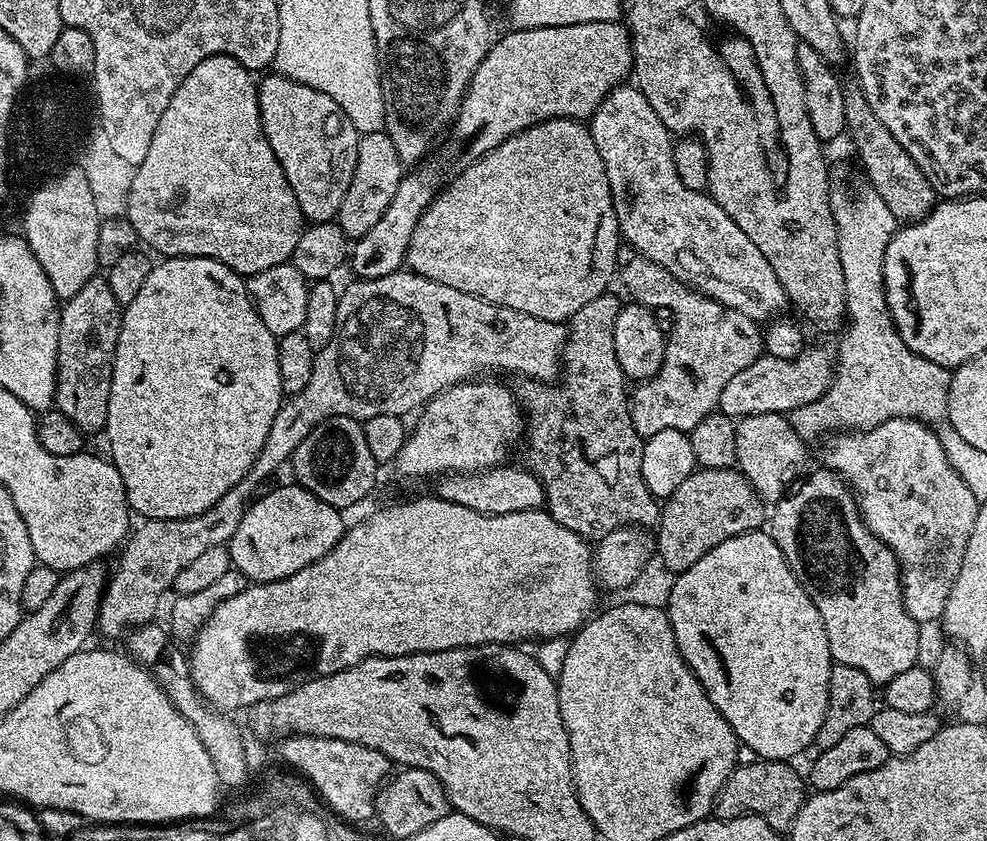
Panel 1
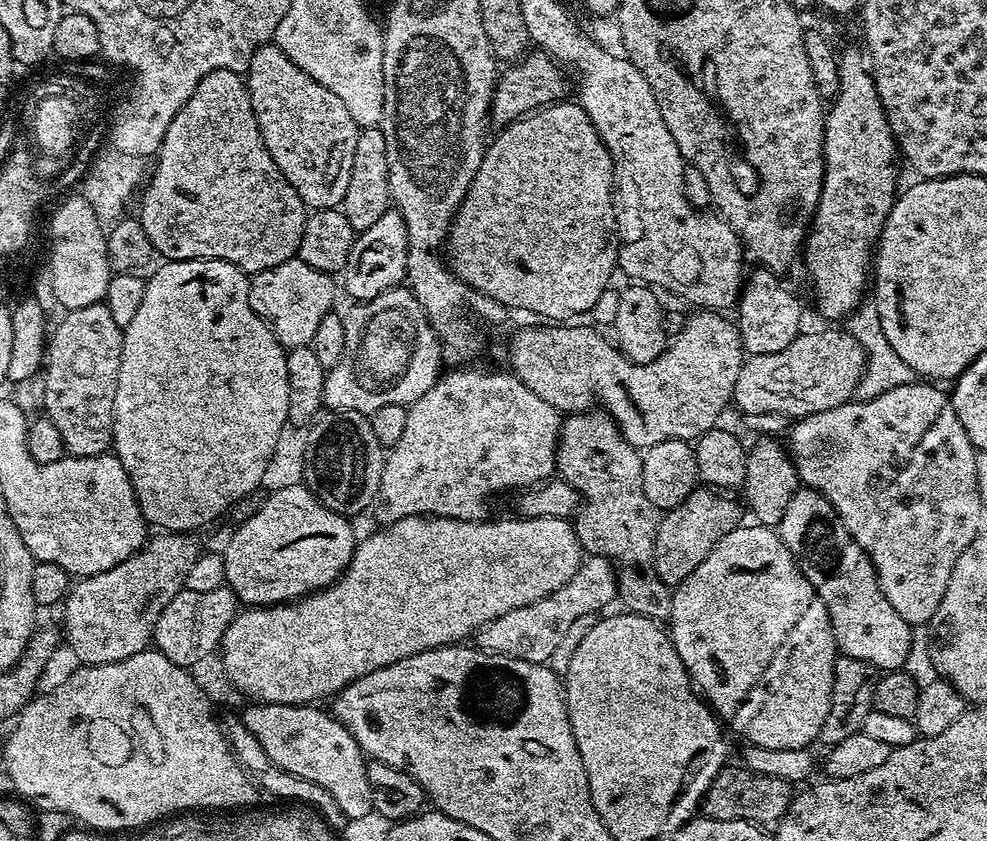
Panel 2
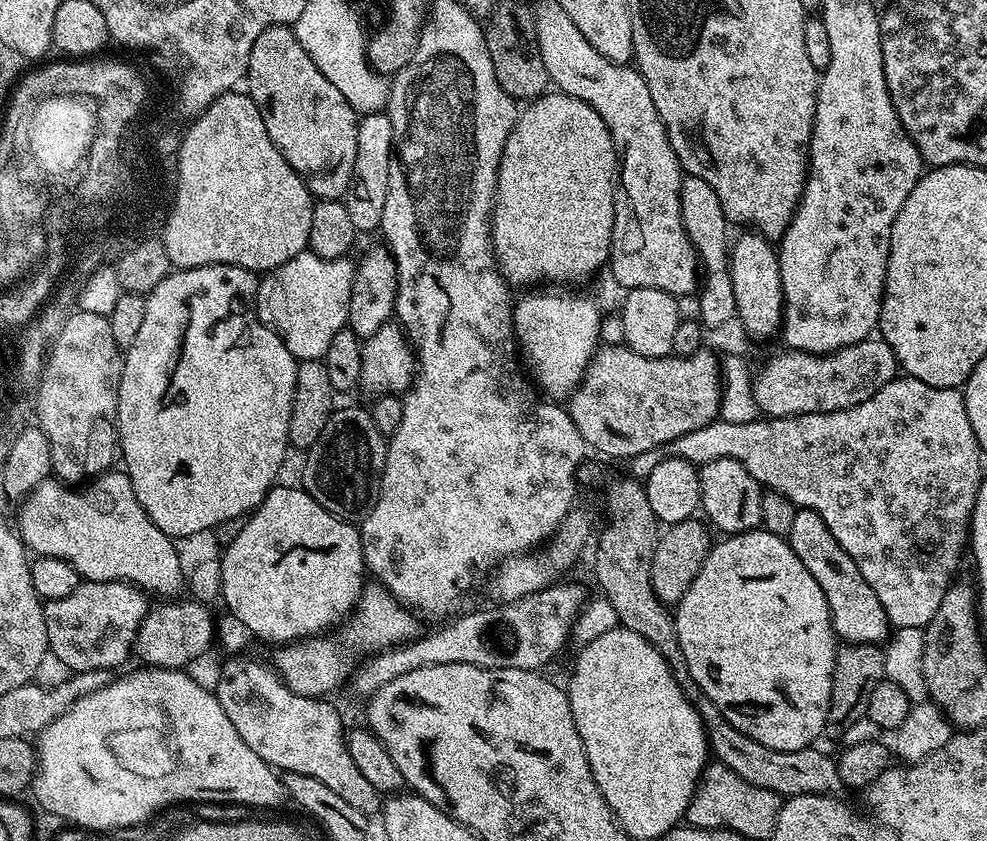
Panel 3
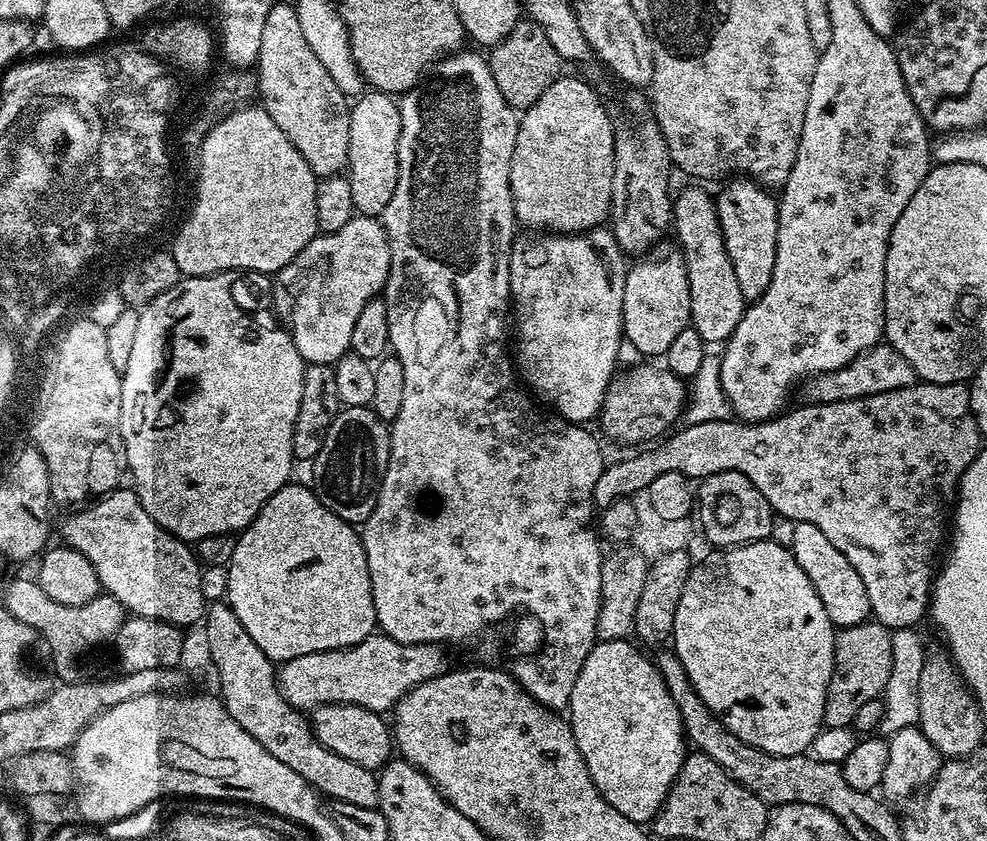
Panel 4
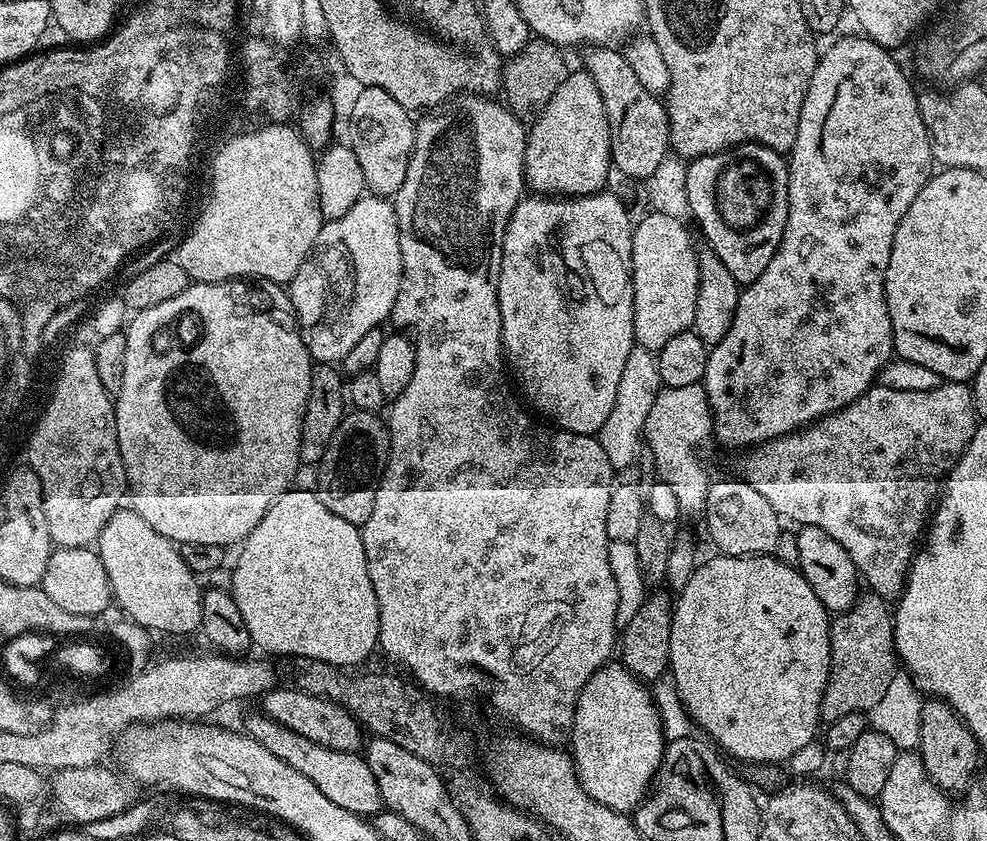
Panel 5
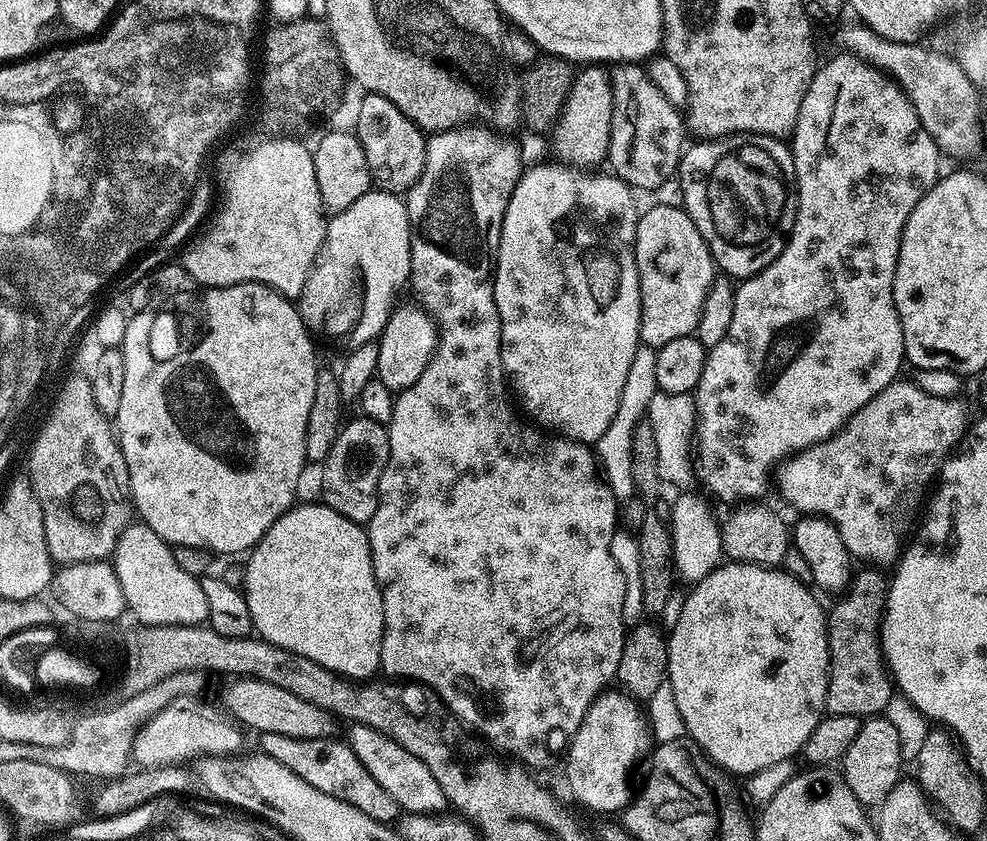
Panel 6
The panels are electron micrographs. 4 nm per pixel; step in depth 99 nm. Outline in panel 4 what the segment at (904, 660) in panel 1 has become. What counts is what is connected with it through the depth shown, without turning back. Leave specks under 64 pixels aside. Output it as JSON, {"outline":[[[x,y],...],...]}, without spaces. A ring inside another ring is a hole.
{"outline":[[[797,522],[790,547],[798,566],[806,570],[806,578],[810,578],[814,590],[818,590],[818,598],[822,598],[822,606],[826,606],[826,614],[837,629],[849,628],[869,619],[870,598],[866,598],[866,586],[862,586],[862,578],[858,578],[858,570],[846,562],[846,554],[842,554],[842,550],[838,550],[818,526]]]}

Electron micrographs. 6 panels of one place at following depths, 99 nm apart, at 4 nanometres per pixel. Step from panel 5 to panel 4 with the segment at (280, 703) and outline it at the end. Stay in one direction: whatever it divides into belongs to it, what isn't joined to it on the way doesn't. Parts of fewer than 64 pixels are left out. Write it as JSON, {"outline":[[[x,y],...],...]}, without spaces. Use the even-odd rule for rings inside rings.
{"outline":[[[323,704],[310,712],[312,732],[326,750],[334,750],[338,758],[350,758],[350,762],[358,762],[358,766],[374,773],[379,773],[394,756],[394,737],[389,721],[384,719],[381,713],[353,704]]]}

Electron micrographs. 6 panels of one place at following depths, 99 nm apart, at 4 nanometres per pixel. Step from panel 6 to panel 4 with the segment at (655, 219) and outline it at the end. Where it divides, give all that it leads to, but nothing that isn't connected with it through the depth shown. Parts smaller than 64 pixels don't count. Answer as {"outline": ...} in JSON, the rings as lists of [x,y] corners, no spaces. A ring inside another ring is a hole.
{"outline":[[[676,250],[659,252],[637,259],[640,261],[628,268],[622,294],[623,339],[634,342],[644,358],[663,357],[676,335],[692,323],[690,282],[686,278],[684,257]]]}

